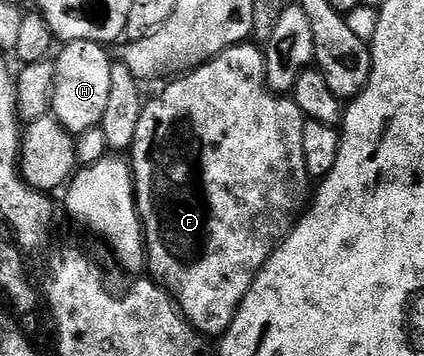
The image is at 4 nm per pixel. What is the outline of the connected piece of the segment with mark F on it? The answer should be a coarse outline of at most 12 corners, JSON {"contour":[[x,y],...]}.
{"contour":[[231,46],[143,103],[146,266],[205,339],[310,202],[304,114]]}

